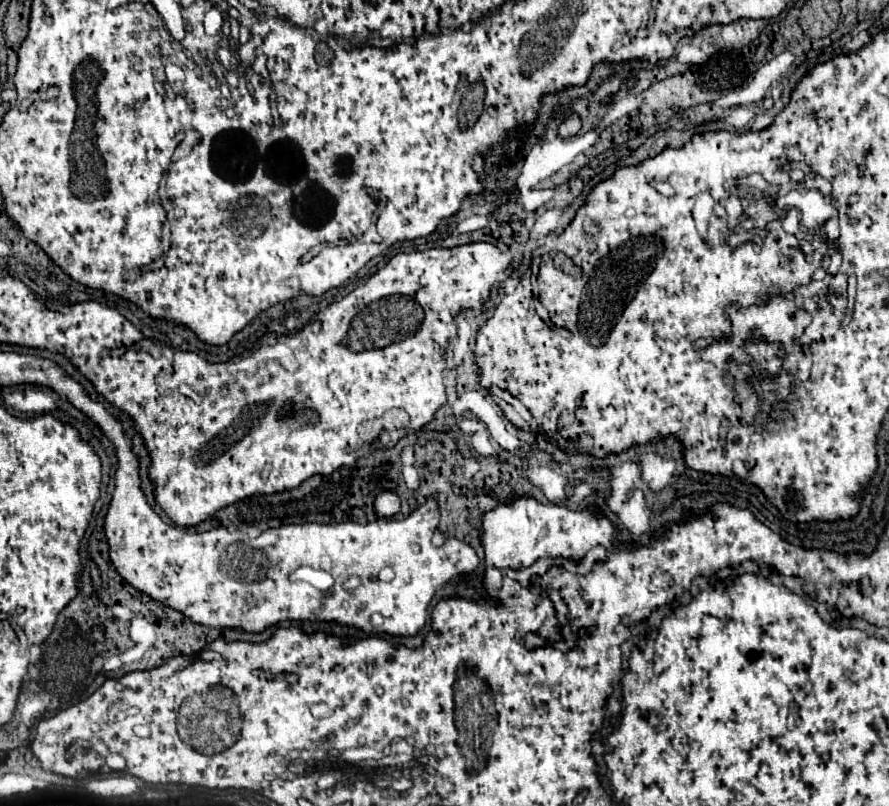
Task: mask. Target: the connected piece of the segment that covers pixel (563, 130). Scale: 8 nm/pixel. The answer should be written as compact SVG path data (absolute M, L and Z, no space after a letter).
M569 113L567 119L559 125L559 135L561 135L563 139L571 139L571 137L575 137L575 135L581 131L581 127L583 127L581 117L579 117L577 113Z

